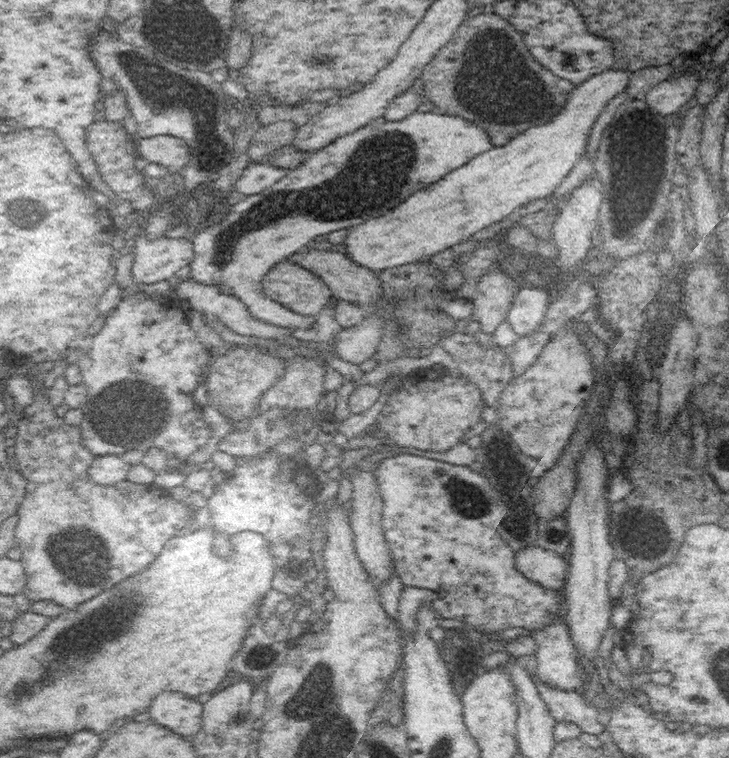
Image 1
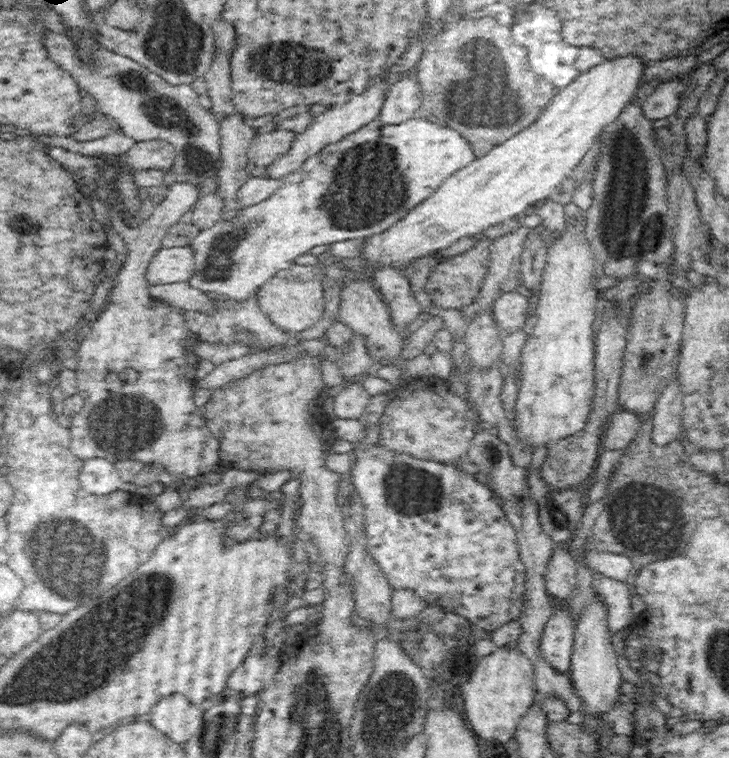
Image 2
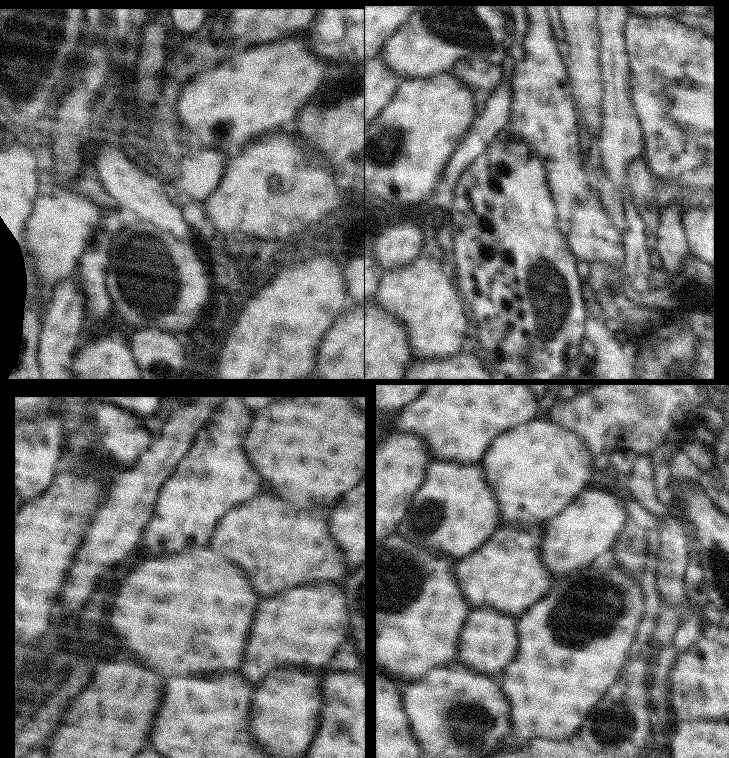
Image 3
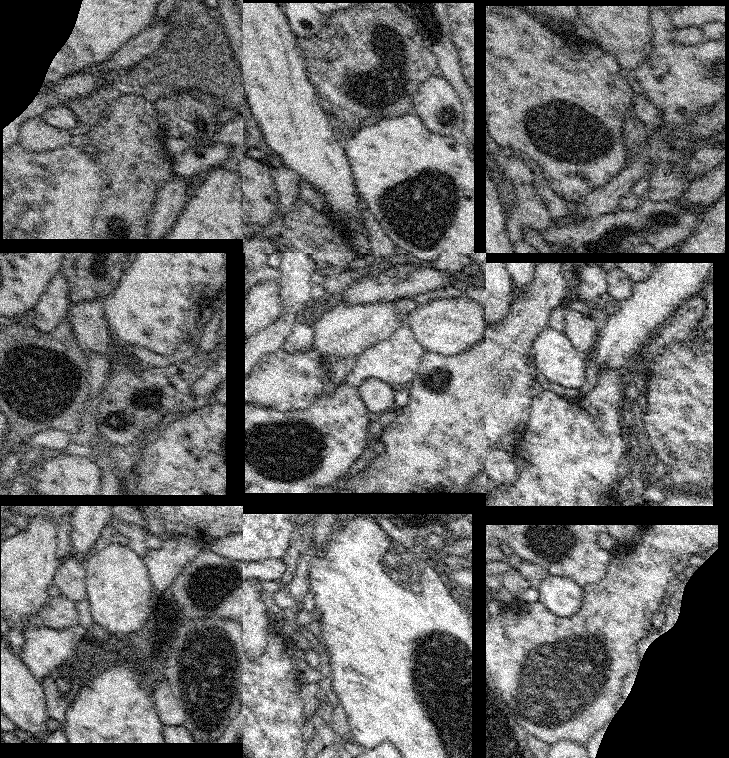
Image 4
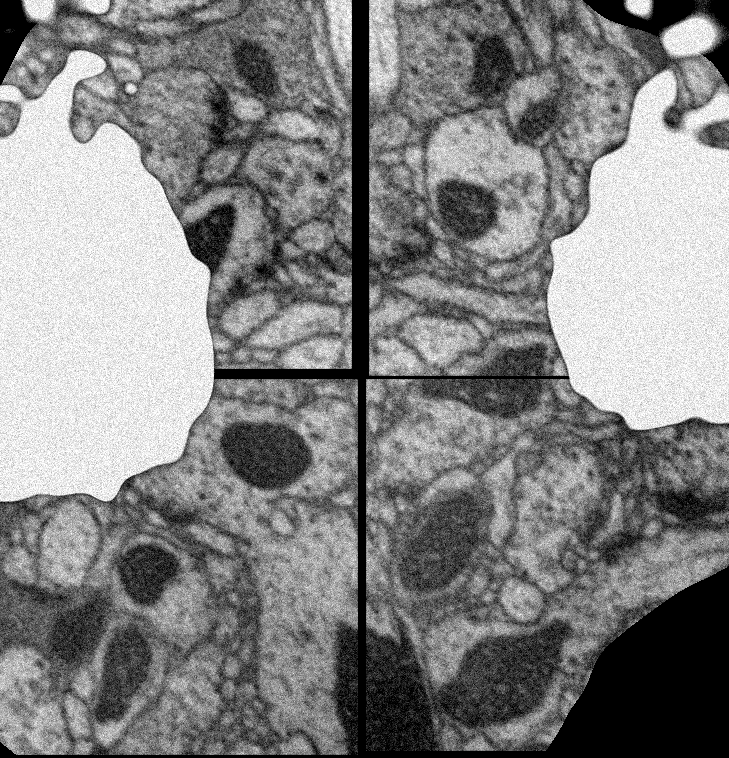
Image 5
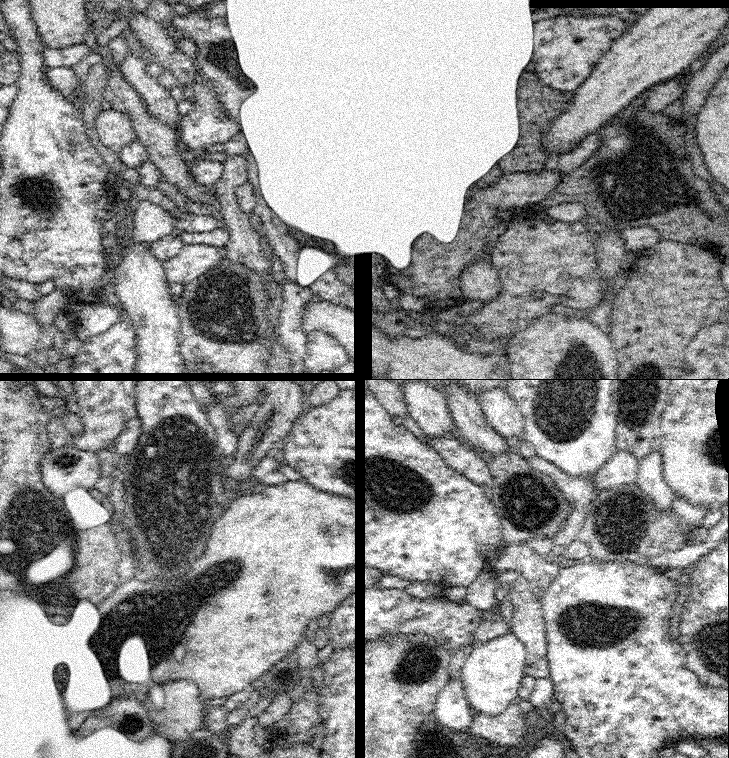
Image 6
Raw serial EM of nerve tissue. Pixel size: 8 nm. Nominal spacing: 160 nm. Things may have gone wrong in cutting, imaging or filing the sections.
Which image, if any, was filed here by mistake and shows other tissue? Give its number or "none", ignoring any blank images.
3

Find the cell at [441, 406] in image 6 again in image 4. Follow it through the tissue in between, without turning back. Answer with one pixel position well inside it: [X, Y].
[345, 331]

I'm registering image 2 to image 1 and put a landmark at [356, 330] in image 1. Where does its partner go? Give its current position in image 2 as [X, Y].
[349, 339]

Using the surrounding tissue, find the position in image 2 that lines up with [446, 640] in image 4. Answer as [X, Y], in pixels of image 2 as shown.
[173, 571]

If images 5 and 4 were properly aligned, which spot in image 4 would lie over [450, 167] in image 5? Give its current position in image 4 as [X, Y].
[384, 174]

